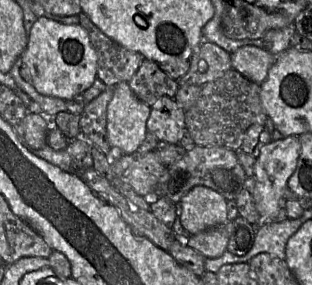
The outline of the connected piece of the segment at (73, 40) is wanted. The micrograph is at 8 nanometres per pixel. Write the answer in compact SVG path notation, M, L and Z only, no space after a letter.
M38 17L30 30L21 58L28 69L30 83L38 93L44 96L69 100L90 88L97 78L97 53L87 31L79 24L68 25L46 17Z

